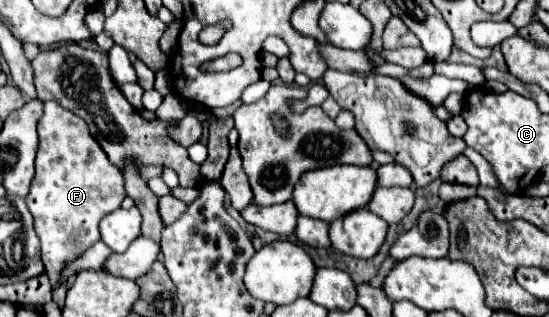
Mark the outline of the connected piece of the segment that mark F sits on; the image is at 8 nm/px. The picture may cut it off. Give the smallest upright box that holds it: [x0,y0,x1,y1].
[27,102,125,290]

